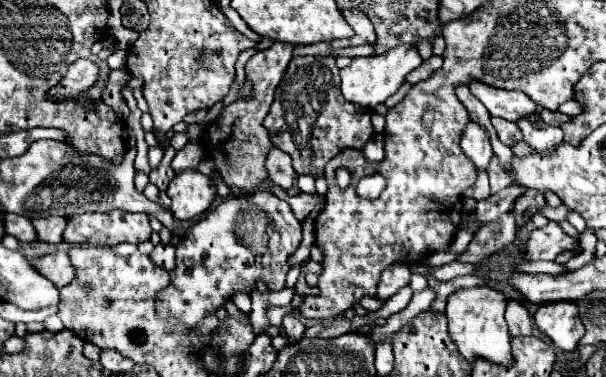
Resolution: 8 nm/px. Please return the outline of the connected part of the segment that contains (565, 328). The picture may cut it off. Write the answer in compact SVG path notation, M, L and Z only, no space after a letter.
M571 301L541 305L533 319L537 329L567 353L571 353L579 345L579 339L585 335L585 329L581 327L581 319L577 315L577 307L573 307Z

